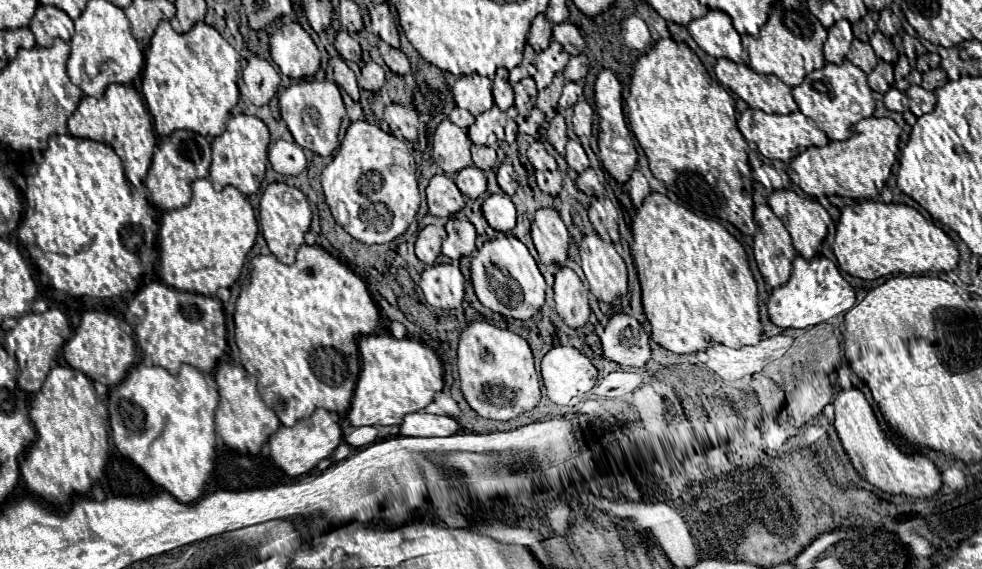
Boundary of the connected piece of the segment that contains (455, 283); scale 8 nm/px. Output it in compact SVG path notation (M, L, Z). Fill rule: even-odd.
M432 264L422 272L420 288L430 306L452 310L462 304L464 276L458 266Z

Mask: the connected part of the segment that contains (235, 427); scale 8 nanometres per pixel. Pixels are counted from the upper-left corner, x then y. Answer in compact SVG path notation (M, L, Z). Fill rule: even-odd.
M220 362L214 378L220 392L220 404L216 408L216 432L232 450L238 450L242 454L260 454L264 442L280 428L280 420L258 394L256 376L248 374L242 366Z

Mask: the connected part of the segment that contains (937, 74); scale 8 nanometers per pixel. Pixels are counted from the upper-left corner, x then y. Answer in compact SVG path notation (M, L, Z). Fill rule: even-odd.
M936 68L936 70L930 70L930 72L926 72L926 74L922 74L922 88L924 90L936 90L936 88L940 88L940 86L944 86L948 82L948 78L946 78L946 72L942 70L942 68Z

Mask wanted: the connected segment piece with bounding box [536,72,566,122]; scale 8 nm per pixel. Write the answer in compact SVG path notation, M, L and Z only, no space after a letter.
M560 72L560 74L554 76L554 82L552 82L548 88L544 88L544 90L538 92L538 102L536 102L536 106L544 112L548 122L551 122L554 116L556 116L556 106L558 106L558 98L560 98L560 94L562 94L564 82L566 82L566 80L564 80L564 74Z

